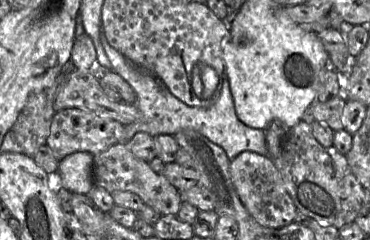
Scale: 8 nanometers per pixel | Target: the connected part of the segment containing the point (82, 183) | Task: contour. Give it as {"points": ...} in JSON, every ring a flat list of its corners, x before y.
{"points":[[75,152,60,161,57,173,62,187,72,193,88,196,95,187,93,182,94,155,89,152]]}

